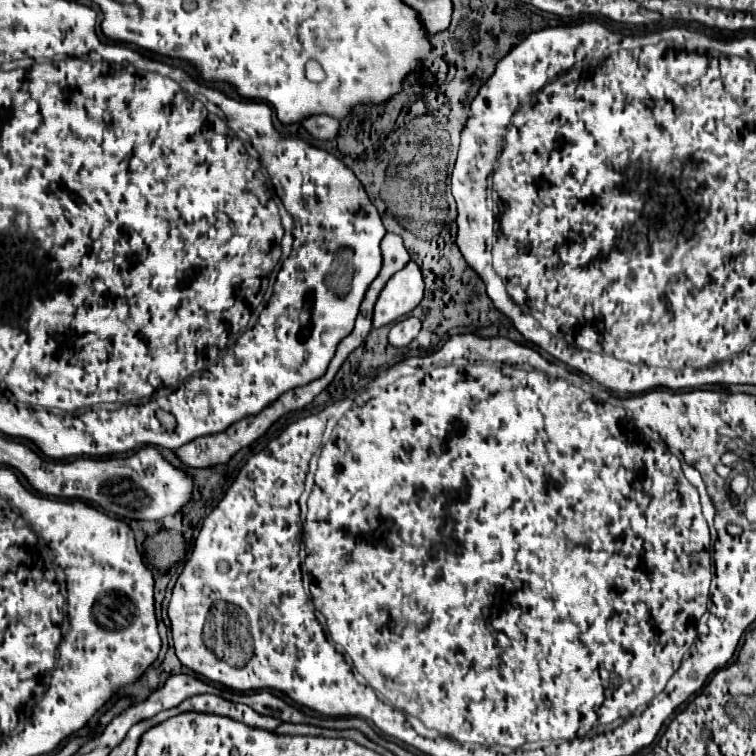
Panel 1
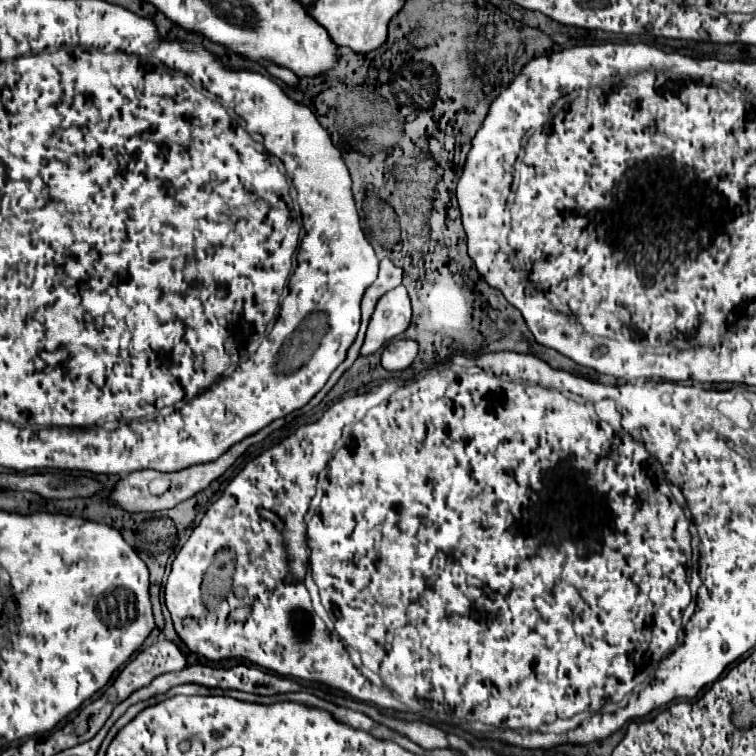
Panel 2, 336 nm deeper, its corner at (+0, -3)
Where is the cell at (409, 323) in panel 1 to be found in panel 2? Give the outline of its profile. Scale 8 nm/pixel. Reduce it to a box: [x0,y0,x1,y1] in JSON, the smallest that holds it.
[382,340,418,372]

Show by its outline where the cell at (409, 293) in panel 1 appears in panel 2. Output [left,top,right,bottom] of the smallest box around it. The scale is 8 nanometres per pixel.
[362,286,412,356]

